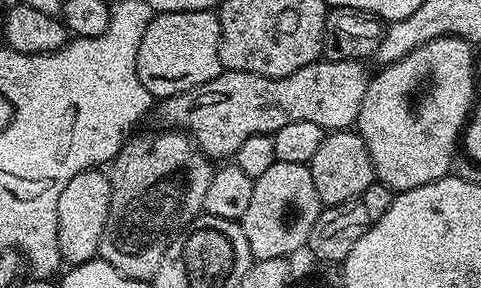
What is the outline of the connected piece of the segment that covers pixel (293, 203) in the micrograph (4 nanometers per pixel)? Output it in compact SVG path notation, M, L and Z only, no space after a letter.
M278 163L270 165L262 177L254 180L254 194L250 206L238 220L240 228L246 233L253 260L288 259L295 251L304 251L308 245L310 229L318 221L322 204L318 189L314 189L314 177L310 177L308 164Z

